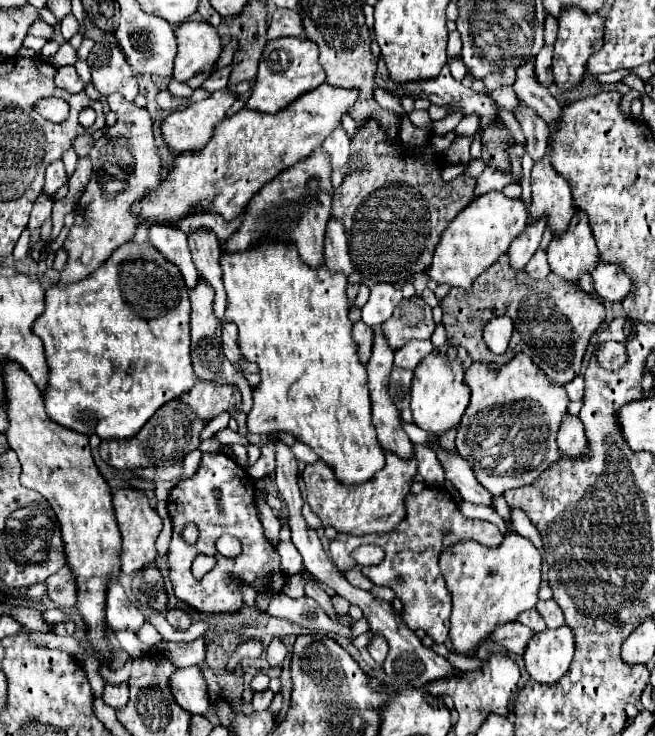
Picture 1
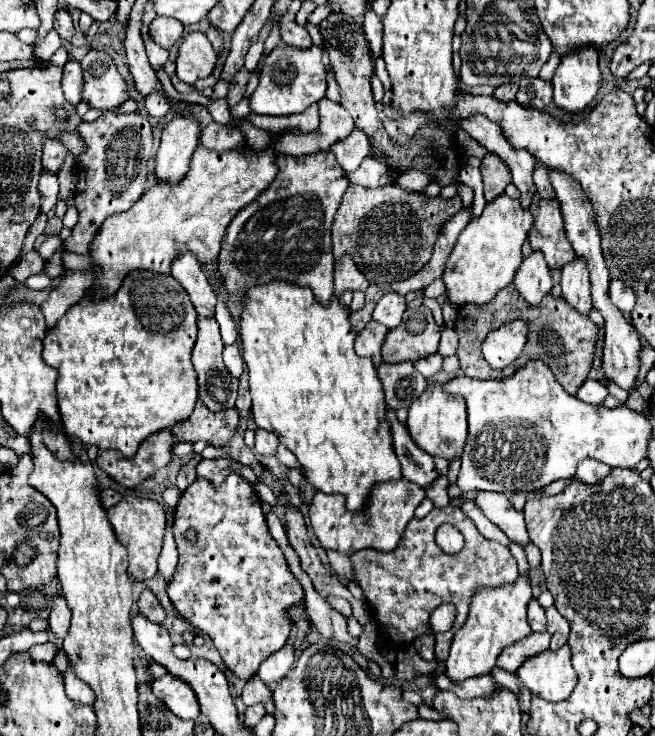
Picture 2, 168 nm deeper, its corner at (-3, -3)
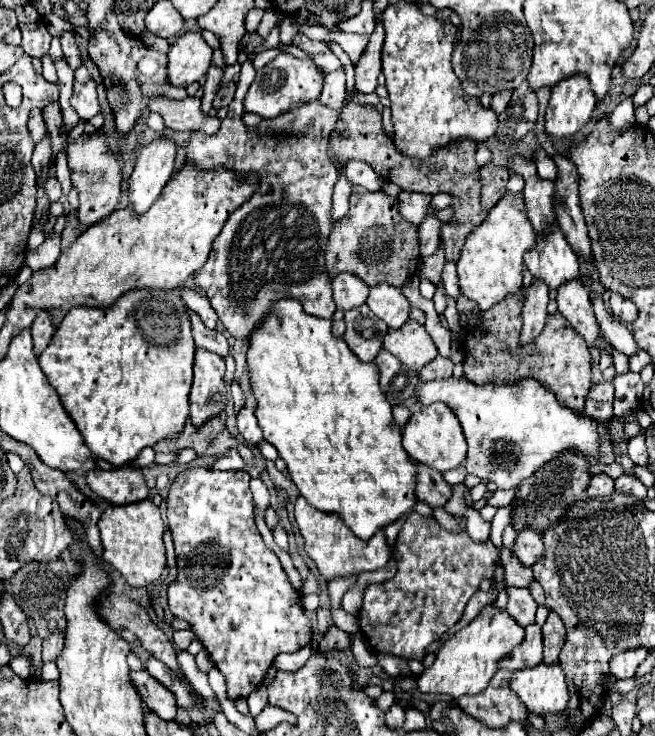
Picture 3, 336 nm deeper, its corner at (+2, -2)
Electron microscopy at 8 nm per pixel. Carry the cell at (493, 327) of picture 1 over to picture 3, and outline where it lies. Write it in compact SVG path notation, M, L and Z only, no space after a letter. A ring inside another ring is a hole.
M536 279L530 283L530 287L524 287L524 305L522 305L522 331L518 343L530 343L538 337L538 333L544 327L546 321L546 305L548 305L548 287L546 283L538 283Z

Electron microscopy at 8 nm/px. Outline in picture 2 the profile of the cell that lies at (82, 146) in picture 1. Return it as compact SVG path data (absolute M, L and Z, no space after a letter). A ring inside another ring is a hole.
M61 132L61 142L67 146L67 150L71 154L79 154L83 150L83 140L79 136L79 132Z

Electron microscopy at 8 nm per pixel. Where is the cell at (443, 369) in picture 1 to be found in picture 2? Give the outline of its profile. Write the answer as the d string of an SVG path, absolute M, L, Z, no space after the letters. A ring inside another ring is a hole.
M431 384L419 396L417 402L411 404L409 408L409 418L407 418L407 430L413 438L413 442L423 448L429 456L439 456L445 460L461 458L465 440L467 440L467 412L461 396L451 396L443 392L441 384Z

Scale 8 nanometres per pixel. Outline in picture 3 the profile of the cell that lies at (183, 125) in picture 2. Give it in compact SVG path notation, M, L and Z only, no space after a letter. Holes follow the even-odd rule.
M166 135L156 137L140 151L130 177L130 203L134 205L136 215L148 211L158 199L174 171L174 161L176 143Z

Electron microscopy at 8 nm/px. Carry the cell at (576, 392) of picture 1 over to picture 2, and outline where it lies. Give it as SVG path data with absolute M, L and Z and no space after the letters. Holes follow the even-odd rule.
M587 380L579 392L577 392L577 398L587 402L587 404L601 404L607 396L607 386L603 382L597 382L597 380Z

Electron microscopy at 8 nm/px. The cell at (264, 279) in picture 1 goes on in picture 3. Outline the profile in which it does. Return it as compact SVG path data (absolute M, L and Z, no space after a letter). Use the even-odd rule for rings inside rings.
M296 299L274 301L270 313L264 319L260 319L258 325L250 333L246 361L248 361L248 371L250 371L250 387L252 387L252 393L254 393L254 399L256 399L256 411L254 411L254 415L258 417L258 425L260 425L260 429L264 433L264 439L278 449L278 455L286 461L288 473L290 473L292 481L296 483L300 495L312 507L316 507L320 511L328 511L328 513L338 513L342 517L342 521L352 529L352 533L358 535L362 541L368 541L378 529L390 525L400 515L406 515L406 513L412 511L412 507L416 503L416 493L414 493L416 469L414 469L414 463L410 461L410 457L406 455L406 451L402 447L400 427L394 423L394 419L392 419L392 407L386 401L386 397L382 395L382 389L378 385L378 367L374 363L360 361L346 347L346 341L342 337L334 337L332 335L332 321L306 315L304 309L302 309L302 305Z

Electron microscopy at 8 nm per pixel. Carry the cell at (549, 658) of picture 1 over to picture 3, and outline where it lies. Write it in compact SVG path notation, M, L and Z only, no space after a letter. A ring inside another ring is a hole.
M540 663L538 667L514 671L510 687L536 715L566 711L568 689L564 671L558 663Z

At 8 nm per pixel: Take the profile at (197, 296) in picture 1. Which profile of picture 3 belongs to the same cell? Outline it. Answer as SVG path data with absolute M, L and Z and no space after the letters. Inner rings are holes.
M198 347L194 357L194 383L190 391L190 417L196 427L206 423L212 415L220 415L228 403L228 389L224 381L224 361Z

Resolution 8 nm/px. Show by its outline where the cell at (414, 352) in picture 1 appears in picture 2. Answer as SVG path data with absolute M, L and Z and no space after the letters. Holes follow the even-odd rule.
M435 354L435 356L427 356L427 360L417 360L417 362L415 362L415 368L417 368L425 378L431 378L431 376L435 376L437 372L443 370L443 356L441 356L441 354Z

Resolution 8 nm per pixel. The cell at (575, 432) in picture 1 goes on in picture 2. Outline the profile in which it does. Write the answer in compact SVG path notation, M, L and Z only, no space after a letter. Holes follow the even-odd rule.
M583 460L583 464L579 464L577 468L577 478L583 480L585 484L599 484L607 478L607 474L611 472L611 468L607 468L607 464L599 464L595 460Z

